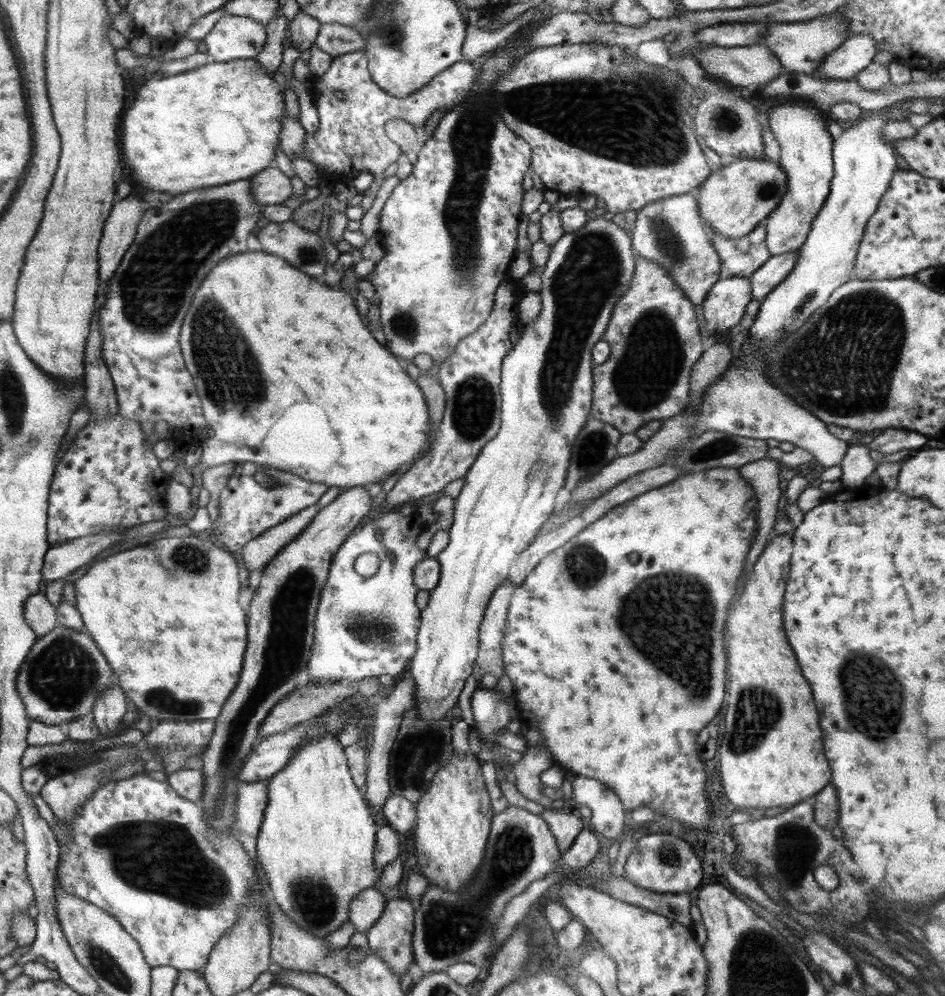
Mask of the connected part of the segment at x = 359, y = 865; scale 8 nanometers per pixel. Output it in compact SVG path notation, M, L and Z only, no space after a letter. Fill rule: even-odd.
M324 733L316 740L312 739L298 747L298 752L290 757L282 770L274 776L264 780L267 786L268 802L263 814L263 821L257 837L257 864L261 866L267 878L268 894L270 898L283 910L283 913L290 917L301 929L315 934L320 938L325 938L334 932L344 922L349 920L349 906L354 897L362 890L376 887L376 882L380 878L380 870L374 866L375 837L379 825L370 813L369 805L365 801L363 794L355 785L351 777L349 766L347 765L344 747L340 744L337 734Z

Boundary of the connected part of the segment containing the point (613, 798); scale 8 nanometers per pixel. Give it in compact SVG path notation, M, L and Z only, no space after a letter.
M579 776L572 780L573 797L577 802L578 807L588 806L592 811L592 817L590 822L594 826L594 830L598 834L602 834L604 841L616 840L626 826L630 826L629 812L625 806L621 803L621 800L615 795L614 791L611 791L608 786L603 785L602 782L595 778L588 778L587 776Z

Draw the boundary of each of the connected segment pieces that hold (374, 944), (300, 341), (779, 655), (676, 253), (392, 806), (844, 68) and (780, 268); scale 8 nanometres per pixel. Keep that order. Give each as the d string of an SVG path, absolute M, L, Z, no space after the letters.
M388 896L380 918L365 933L369 948L398 976L408 971L408 966L414 962L414 911L410 900Z
M246 251L218 262L218 266L214 266L214 270L210 270L210 274L202 282L202 286L199 286L200 290L196 292L196 296L192 300L192 306L190 306L186 318L184 318L184 324L182 324L182 334L179 336L180 351L183 354L186 368L190 371L201 398L202 414L205 416L207 426L214 430L214 436L202 442L201 469L189 468L192 476L197 480L205 468L229 462L255 462L257 465L268 465L280 469L280 464L268 456L266 448L262 446L262 440L268 434L270 426L276 422L276 418L280 414L284 414L284 410L288 406L292 406L296 402L304 402L304 400L318 404L326 412L326 416L330 418L332 430L336 430L340 446L346 446L346 448L342 448L342 454L336 458L334 466L326 466L328 470L312 470L312 468L304 467L301 468L301 471L293 472L303 479L309 479L310 482L315 483L324 483L329 487L343 486L347 489L357 486L368 487L373 483L384 482L391 474L401 474L411 466L412 462L421 457L422 453L425 453L425 446L432 440L432 434L429 432L430 419L426 399L420 387L410 379L410 375L402 366L403 363L399 359L396 360L382 344L378 344L372 338L370 330L360 320L360 314L358 314L356 306L354 306L352 296L340 289L332 290L328 286L320 286L320 282L322 282L322 279L316 278L314 280L314 277L301 270L296 270L286 262L286 259L279 256L264 253L263 251Z
M772 535L762 555L754 563L744 593L728 614L728 664L730 684L726 694L724 734L718 746L722 786L730 804L748 810L793 806L808 797L814 797L831 782L830 765L822 750L822 730L818 724L818 710L810 692L810 684L800 672L800 665L783 629L782 604L786 579L794 546L792 535Z
M688 192L662 198L642 207L631 229L633 250L667 270L668 276L695 306L698 318L707 292L720 280L721 275L721 260L717 250L714 250L708 231L698 214L697 198Z
M391 794L389 799L384 803L382 814L386 822L398 831L400 836L410 832L416 822L417 808L410 799L402 795Z
M855 34L835 48L814 73L819 79L850 81L873 62L878 47L867 34Z
M797 250L771 256L758 270L755 270L749 276L753 299L763 301L764 297L792 272L796 261Z

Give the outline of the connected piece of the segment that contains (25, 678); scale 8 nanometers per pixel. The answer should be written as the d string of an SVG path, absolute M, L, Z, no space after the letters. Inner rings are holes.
M58 624L37 639L26 655L14 688L24 703L28 718L47 725L65 727L73 718L90 714L96 699L112 685L112 669L88 633Z

